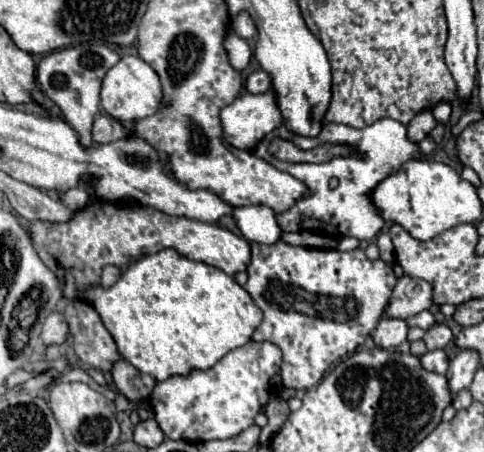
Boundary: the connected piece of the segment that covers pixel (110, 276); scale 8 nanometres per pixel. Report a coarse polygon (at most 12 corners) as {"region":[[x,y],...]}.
{"region":[[114,265],[104,267],[102,285],[104,289],[112,287],[120,277],[120,269]]}

